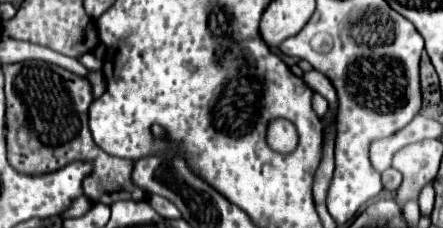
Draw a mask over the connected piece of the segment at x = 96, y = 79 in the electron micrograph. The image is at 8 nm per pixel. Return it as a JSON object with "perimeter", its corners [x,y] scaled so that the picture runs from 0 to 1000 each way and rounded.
{"perimeter":[[[203,316],[203,325],[199,325],[199,351],[203,351],[203,368],[208,368],[212,421],[226,430],[226,412],[235,412],[235,395],[239,395],[239,360],[235,360],[230,316]]]}

